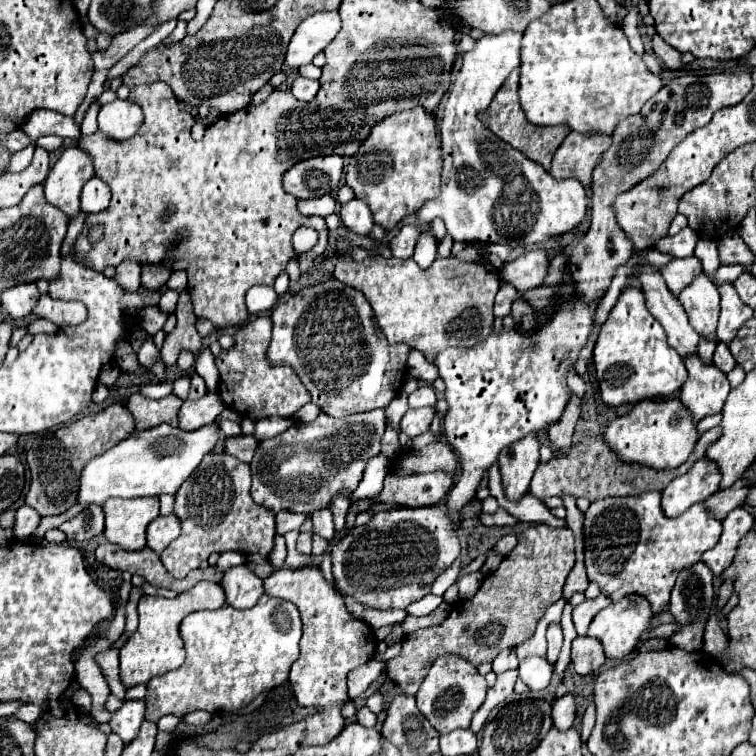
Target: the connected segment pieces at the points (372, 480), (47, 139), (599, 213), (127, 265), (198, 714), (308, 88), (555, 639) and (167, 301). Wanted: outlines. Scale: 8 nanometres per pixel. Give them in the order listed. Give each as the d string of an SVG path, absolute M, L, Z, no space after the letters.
M379 454L369 462L365 468L365 476L361 486L351 494L351 502L365 500L365 498L375 498L383 490L383 480L389 474L389 458L385 454Z
M43 136L43 138L39 138L35 144L41 146L43 150L47 150L47 152L53 152L53 150L57 150L57 148L63 144L63 140L57 138L57 136Z
M747 70L737 72L721 72L721 74L687 74L673 78L667 86L663 86L643 108L641 112L625 118L617 124L613 132L613 144L603 154L599 164L593 170L593 196L591 196L591 226L587 230L585 240L577 244L569 258L569 268L577 290L585 294L585 298L597 298L597 294L605 294L615 274L615 268L625 264L633 254L633 242L623 236L621 226L613 218L613 198L633 184L641 182L653 170L657 170L669 152L691 132L705 126L719 108L739 104L749 90L753 88L751 74Z
M133 258L123 260L123 262L117 266L115 278L117 278L117 282L119 282L125 290L129 290L129 292L137 290L137 288L141 286L141 266L139 266L139 262L135 262Z
M195 710L195 712L189 712L187 716L183 716L183 720L185 720L187 724L191 724L191 726L203 726L203 724L207 724L211 718L213 718L213 714L209 714L209 712L205 712L205 710Z
M299 76L299 78L293 82L293 86L291 86L291 92L293 92L295 98L301 100L301 102L313 100L315 94L317 94L317 90L319 90L319 82L317 82L317 80L311 80L311 78L303 78L303 76Z
M551 624L549 630L547 630L547 660L549 660L549 664L557 662L561 646L563 646L561 626L559 624Z
M167 288L167 290L163 292L163 296L161 296L161 302L159 302L161 310L163 310L163 312L175 312L179 294L181 294L179 290L171 290L171 288Z

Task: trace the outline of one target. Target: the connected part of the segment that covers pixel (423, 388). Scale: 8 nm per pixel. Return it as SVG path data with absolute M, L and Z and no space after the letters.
M421 384L415 392L409 394L409 408L423 408L435 406L435 390L427 384Z

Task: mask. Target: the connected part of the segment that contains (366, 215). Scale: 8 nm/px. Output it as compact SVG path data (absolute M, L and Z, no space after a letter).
M353 198L349 204L345 204L341 210L339 210L339 216L343 220L343 224L359 234L359 236L369 236L369 232L373 230L375 222L373 222L373 214L369 210L369 206L357 198Z

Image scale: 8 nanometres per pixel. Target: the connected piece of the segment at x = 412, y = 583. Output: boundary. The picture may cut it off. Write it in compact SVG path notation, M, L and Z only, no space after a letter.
M441 506L425 508L389 508L373 512L373 518L365 526L357 526L339 538L331 548L333 578L339 592L355 598L359 604L375 610L407 608L411 602L421 600L431 592L433 580L459 556L461 546L455 532L455 524Z

